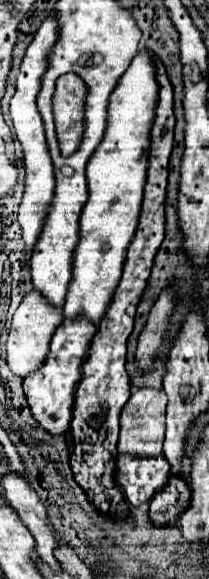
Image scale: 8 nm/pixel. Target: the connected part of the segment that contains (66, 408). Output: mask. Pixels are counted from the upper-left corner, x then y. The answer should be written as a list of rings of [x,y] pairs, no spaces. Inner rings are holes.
[[[77,316],[77,320],[65,318],[51,338],[49,358],[45,360],[45,366],[41,366],[41,370],[37,370],[33,374],[27,374],[23,380],[25,396],[29,400],[35,420],[53,436],[65,434],[69,430],[75,388],[77,388],[77,382],[81,380],[83,358],[91,344],[91,338],[95,336],[95,330],[97,330],[97,326],[91,324],[85,316]]]

